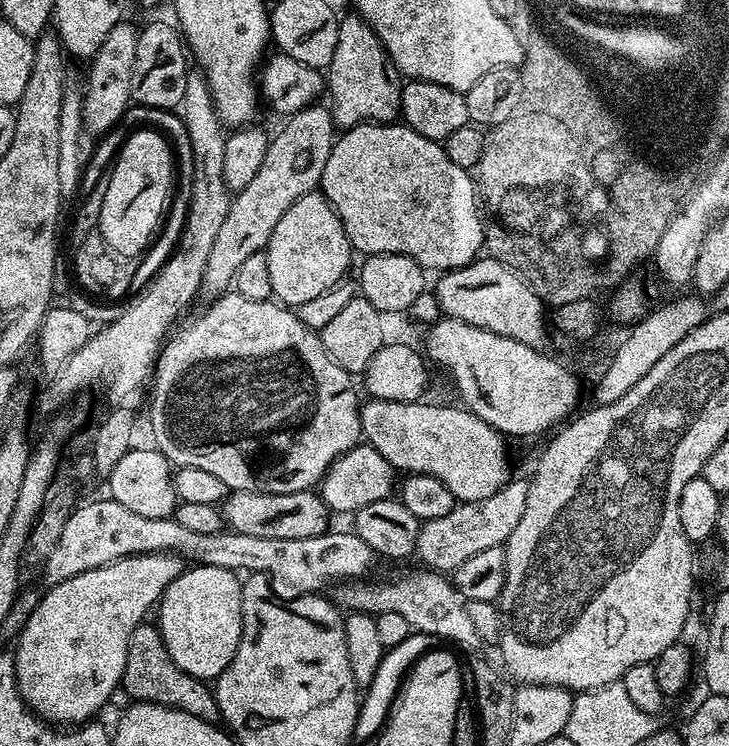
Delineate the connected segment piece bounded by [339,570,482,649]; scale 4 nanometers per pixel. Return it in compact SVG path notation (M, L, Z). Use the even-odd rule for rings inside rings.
M431 570L419 571L412 572L409 576L400 576L389 584L341 583L339 603L354 612L402 614L402 618L406 618L406 622L410 622L417 633L453 640L457 649L481 647L482 641L474 630L474 622L470 622L470 614L466 614L466 601L456 591L453 581Z

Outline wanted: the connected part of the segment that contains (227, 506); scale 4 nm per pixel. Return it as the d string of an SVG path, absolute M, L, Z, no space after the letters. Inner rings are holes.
M316 490L290 494L229 491L222 505L222 515L231 531L254 534L254 538L314 538L330 528L328 503Z

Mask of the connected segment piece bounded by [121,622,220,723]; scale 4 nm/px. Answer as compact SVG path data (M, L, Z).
M150 622L137 624L130 636L130 645L127 647L126 669L123 671L121 689L137 703L164 705L167 708L182 710L203 721L217 723L219 708L213 689L205 682L193 675L187 674L178 667L169 651L166 650L160 629Z

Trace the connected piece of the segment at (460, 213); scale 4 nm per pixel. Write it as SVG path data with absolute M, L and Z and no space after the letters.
M365 122L341 131L330 158L326 158L319 191L332 203L357 253L402 254L417 260L425 270L451 270L471 264L484 248L486 224L480 221L482 204L469 169L454 166L444 153L443 143L418 134L403 122Z

